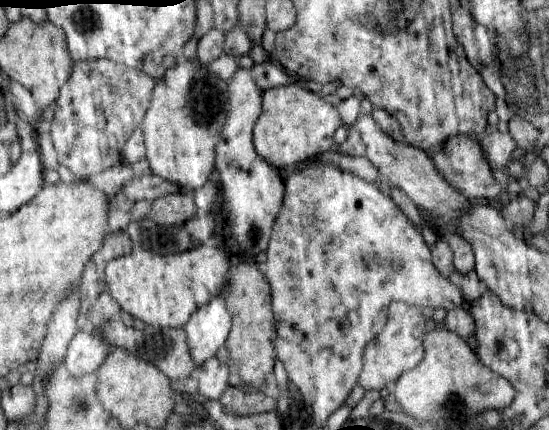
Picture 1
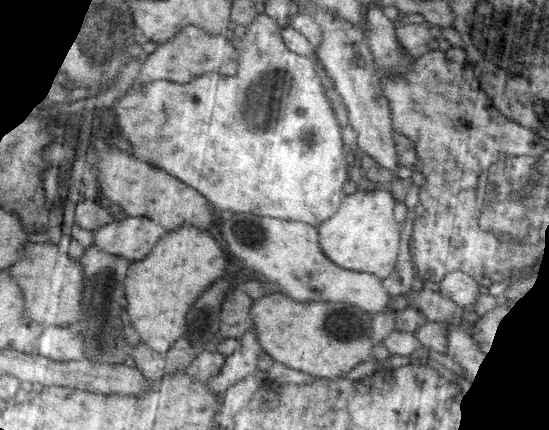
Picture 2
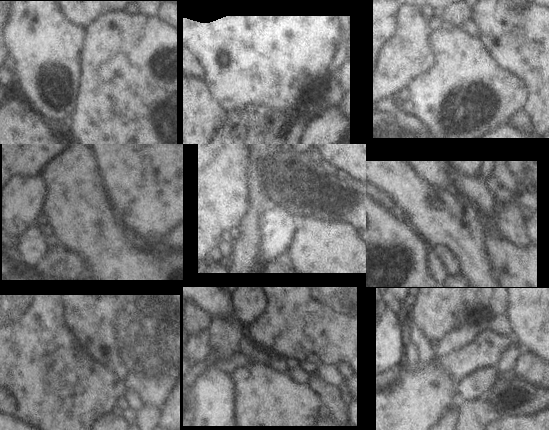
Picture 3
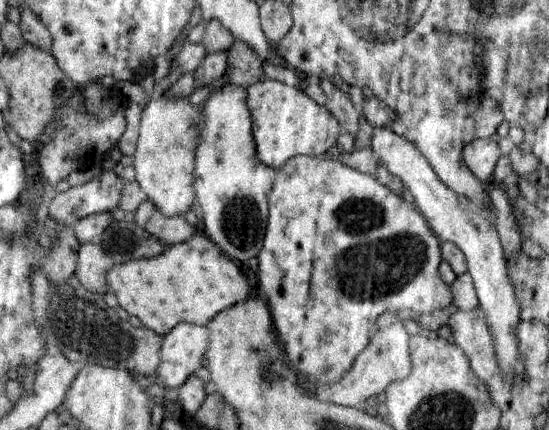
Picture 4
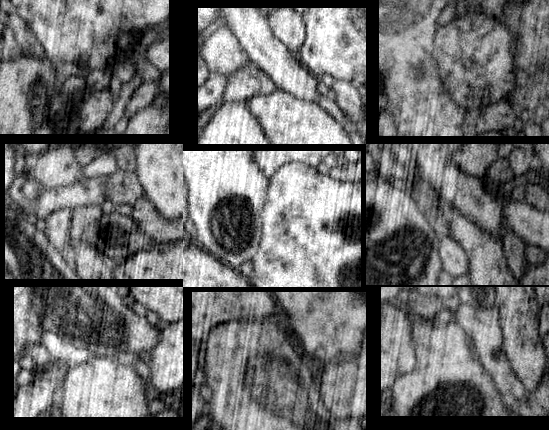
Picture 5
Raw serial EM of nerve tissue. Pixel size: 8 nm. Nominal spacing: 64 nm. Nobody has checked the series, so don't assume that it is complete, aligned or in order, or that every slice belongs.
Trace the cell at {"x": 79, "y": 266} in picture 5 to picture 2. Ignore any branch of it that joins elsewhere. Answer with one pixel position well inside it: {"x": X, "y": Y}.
{"x": 178, "y": 357}

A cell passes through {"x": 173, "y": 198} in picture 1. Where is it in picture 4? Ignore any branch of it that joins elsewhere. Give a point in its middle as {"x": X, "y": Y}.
{"x": 169, "y": 231}

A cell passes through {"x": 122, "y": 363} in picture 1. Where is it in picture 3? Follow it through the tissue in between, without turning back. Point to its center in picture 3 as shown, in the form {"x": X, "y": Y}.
{"x": 332, "y": 252}

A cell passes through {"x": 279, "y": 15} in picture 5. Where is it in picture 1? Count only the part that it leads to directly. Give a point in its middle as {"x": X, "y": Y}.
{"x": 281, "y": 12}

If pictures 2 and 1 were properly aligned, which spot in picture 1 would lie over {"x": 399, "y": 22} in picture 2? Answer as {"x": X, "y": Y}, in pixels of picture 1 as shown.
{"x": 501, "y": 172}

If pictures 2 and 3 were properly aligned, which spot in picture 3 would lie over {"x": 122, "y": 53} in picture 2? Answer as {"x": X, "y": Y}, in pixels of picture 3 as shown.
{"x": 390, "y": 116}

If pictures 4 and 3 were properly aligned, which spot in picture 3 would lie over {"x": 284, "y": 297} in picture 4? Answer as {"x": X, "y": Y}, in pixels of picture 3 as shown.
{"x": 110, "y": 145}

